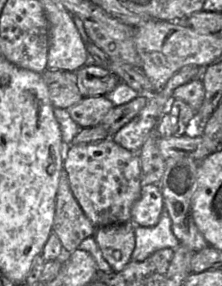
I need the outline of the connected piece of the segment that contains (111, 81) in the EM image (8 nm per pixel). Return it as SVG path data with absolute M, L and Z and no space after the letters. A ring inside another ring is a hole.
M95 64L86 65L75 73L77 76L77 85L83 98L105 96L121 82L115 73Z

